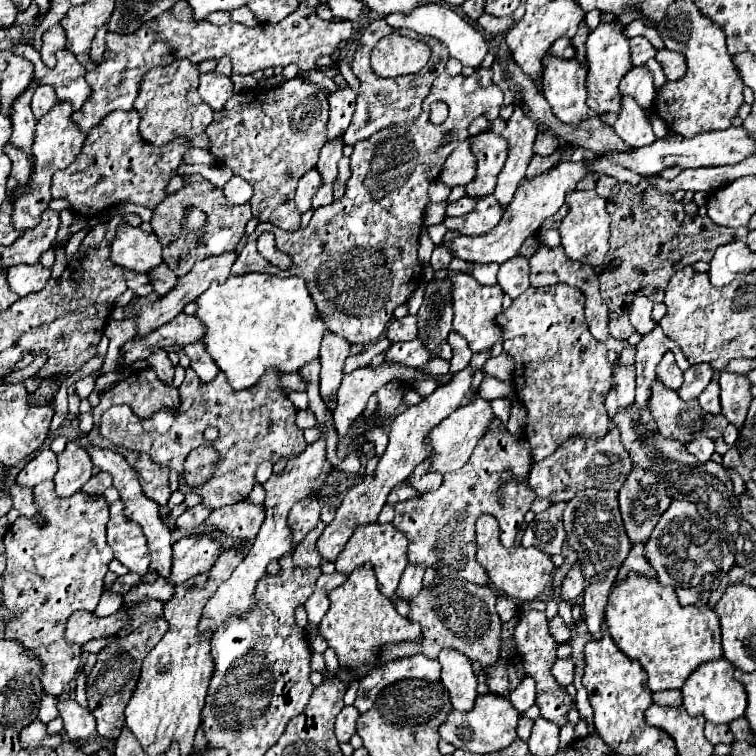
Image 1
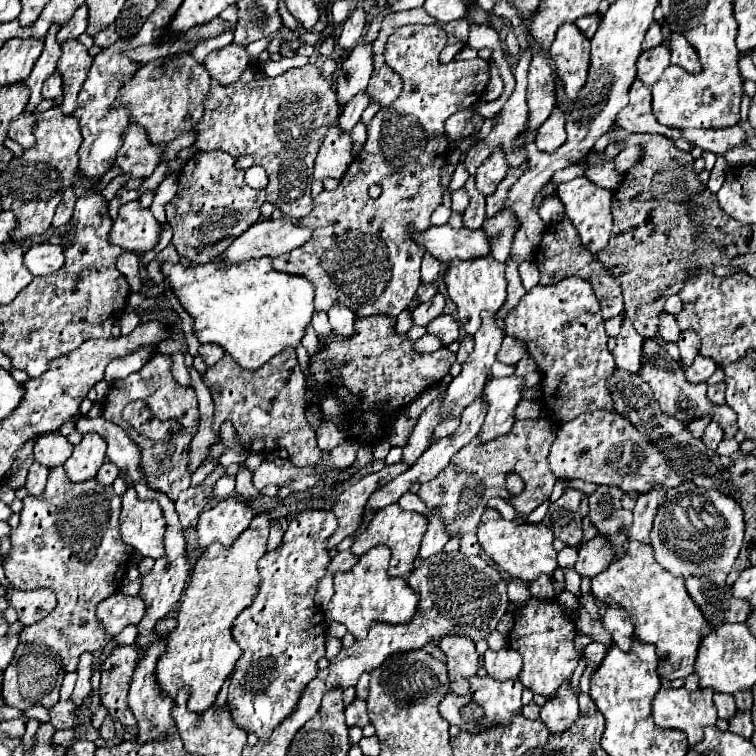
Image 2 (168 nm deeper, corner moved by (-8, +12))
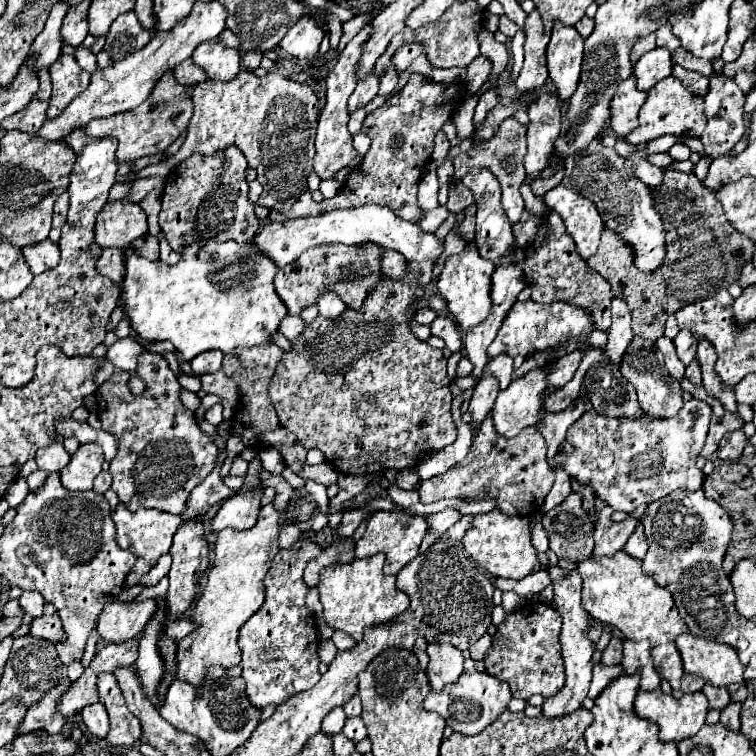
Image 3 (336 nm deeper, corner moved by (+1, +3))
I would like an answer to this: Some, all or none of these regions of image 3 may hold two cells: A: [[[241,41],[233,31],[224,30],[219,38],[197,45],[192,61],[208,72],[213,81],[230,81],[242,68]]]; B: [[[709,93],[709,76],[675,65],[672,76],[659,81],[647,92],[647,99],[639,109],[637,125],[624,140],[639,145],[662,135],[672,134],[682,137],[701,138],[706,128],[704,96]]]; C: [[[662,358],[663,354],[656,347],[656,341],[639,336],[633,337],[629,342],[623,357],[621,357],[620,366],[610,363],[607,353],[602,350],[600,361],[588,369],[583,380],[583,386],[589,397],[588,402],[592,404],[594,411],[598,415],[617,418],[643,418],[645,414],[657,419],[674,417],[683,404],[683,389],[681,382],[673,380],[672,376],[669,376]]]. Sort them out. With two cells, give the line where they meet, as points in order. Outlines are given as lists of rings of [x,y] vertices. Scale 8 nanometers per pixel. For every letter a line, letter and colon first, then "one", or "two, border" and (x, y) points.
A: two, border (218, 39), (226, 45), (233, 47), (241, 55)
B: two, border (672, 76), (677, 78), (691, 92), (697, 93), (703, 98)
C: two, border (619, 366), (621, 374), (633, 386), (637, 402), (644, 414)

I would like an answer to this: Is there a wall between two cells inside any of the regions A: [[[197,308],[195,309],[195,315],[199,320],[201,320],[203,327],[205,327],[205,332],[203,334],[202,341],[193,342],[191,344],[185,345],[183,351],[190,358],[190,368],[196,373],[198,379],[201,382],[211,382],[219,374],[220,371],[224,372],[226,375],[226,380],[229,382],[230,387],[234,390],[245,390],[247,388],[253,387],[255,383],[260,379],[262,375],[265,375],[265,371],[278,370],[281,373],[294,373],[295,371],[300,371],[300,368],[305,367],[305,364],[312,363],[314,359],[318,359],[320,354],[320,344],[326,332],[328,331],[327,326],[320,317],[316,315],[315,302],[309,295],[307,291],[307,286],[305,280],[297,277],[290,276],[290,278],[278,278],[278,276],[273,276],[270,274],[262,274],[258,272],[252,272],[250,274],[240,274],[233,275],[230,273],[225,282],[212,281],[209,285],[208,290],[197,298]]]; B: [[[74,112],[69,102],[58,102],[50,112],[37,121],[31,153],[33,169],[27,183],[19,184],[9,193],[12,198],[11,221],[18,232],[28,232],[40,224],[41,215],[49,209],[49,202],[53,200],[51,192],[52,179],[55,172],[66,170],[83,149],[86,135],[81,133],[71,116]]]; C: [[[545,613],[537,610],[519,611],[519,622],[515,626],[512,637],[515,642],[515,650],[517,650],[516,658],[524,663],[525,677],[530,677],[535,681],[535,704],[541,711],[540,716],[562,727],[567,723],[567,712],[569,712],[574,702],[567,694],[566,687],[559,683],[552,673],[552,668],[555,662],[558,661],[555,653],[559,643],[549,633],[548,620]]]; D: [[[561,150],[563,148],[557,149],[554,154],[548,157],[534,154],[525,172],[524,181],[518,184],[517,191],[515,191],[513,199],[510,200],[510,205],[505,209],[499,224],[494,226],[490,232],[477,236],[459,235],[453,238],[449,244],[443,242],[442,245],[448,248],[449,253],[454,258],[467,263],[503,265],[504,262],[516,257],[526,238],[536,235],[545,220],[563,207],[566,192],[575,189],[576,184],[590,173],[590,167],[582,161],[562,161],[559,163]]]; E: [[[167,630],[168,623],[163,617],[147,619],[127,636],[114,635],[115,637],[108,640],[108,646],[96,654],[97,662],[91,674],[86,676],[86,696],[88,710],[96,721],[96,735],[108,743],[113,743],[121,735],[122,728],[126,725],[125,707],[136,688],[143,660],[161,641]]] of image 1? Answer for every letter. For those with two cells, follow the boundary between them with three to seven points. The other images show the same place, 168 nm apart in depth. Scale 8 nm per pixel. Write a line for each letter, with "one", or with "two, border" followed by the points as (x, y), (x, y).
A: two, border (202, 341), (201, 343), (205, 351), (220, 370)
B: one
C: one
D: two, border (560, 163), (542, 171), (525, 178)
E: one

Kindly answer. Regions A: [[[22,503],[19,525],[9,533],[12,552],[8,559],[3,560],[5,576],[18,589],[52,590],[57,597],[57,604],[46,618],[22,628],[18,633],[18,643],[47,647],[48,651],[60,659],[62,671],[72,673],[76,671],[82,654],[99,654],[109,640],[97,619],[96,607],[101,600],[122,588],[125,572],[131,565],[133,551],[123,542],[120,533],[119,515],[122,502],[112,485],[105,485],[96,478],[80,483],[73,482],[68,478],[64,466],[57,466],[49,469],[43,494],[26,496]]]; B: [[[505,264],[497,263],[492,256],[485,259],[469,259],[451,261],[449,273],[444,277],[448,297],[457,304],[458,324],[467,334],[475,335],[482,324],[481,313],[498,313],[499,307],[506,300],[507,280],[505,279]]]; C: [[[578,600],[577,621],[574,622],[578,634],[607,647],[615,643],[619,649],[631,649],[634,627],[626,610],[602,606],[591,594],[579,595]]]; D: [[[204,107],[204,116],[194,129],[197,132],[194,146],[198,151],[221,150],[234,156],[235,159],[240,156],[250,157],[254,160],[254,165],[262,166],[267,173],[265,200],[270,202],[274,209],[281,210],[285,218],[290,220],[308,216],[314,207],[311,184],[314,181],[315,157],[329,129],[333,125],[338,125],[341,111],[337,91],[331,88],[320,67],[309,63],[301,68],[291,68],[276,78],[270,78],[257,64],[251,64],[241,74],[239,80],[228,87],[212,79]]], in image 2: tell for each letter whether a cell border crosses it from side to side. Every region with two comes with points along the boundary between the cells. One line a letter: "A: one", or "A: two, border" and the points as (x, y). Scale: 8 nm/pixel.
A: one
B: one
C: two, border (603, 606), (600, 622), (614, 642)
D: one

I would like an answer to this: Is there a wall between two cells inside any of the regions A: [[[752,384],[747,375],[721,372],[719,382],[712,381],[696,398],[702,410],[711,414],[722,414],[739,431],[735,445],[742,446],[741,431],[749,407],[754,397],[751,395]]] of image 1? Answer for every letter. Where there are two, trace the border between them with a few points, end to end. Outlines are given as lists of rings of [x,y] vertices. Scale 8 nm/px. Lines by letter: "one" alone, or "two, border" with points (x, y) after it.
A: two, border (718, 382), (719, 402), (722, 413)

